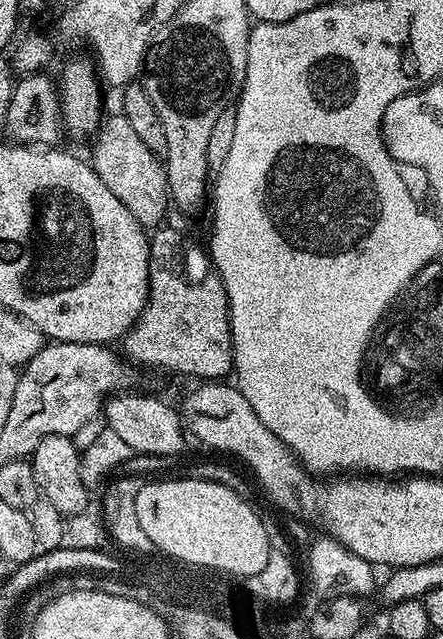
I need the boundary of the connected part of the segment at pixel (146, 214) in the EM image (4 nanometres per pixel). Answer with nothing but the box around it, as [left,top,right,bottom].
[90,112,170,228]

